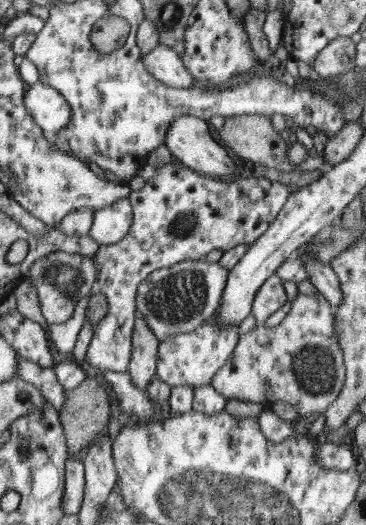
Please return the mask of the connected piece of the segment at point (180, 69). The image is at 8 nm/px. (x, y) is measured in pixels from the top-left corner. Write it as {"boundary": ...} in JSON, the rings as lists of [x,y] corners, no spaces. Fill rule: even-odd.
{"boundary":[[[161,43],[150,54],[144,56],[145,67],[164,85],[175,88],[190,89],[195,79],[182,64],[177,52]]]}

